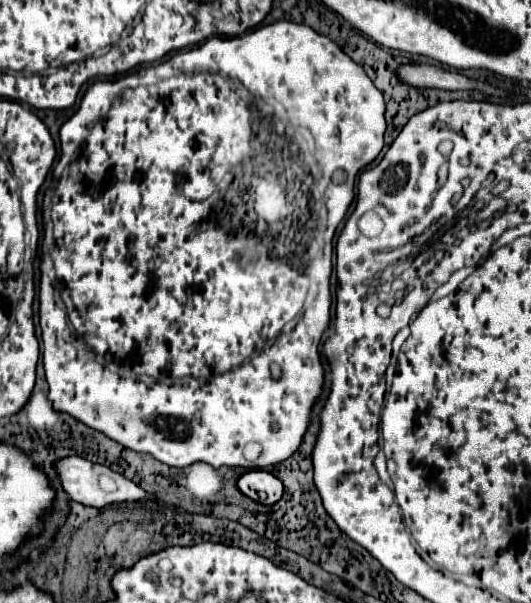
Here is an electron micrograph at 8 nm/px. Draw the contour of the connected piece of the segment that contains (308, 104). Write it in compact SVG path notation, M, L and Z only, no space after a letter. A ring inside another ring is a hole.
M285 20L273 22L273 24L269 24L269 26L261 26L261 28L253 30L253 32L249 32L247 36L235 36L235 38L219 38L219 36L215 36L215 38L209 38L209 40L207 40L205 44L201 44L199 48L179 52L179 54L175 54L171 60L167 60L167 62L163 62L163 64L143 68L143 70L139 70L139 72L135 72L135 74L129 74L129 76L117 80L117 82L95 82L95 84L85 92L85 96L83 96L83 100L81 100L81 104L79 104L79 110L61 126L61 150L65 150L65 152L60 155L59 162L53 171L64 171L67 167L67 174L61 178L59 188L57 188L57 196L55 196L55 200L53 200L55 246L53 246L53 248L51 248L51 246L43 246L43 254L41 254L41 286L39 286L39 288L41 288L41 290L39 290L39 318L41 318L41 322L39 322L39 324L41 324L41 338L43 338L43 364L45 364L45 374L47 374L47 382L49 382L49 388L51 388L49 400L51 400L51 404L53 404L53 408L59 410L59 412L71 414L73 418L81 420L85 426L103 432L105 436L109 436L111 440L123 444L125 448L131 448L131 450L135 450L135 452L151 454L155 460L159 460L159 462L163 462L163 464L169 464L169 466L177 466L177 468L185 468L185 466L189 466L189 464L193 464L193 462L207 462L207 464L211 464L213 468L219 468L219 466L265 468L265 466L273 466L273 464L283 462L285 458L289 458L289 456L299 448L299 444L301 444L301 440L303 440L303 434L305 434L307 424L309 424L309 412L311 412L314 403L317 401L317 396L321 394L321 388L323 388L323 366L321 366L321 358L319 358L320 351L318 344L320 343L321 334L323 334L323 330L328 328L330 320L330 276L332 273L333 253L332 239L338 224L345 218L345 214L347 214L347 210L349 210L349 206L351 206L353 196L355 196L355 178L357 178L357 174L359 174L367 164L371 164L371 162L377 158L377 154L381 152L381 148L383 148L383 134L385 134L385 116L383 116L383 114L385 114L383 94L373 86L373 82L369 80L369 76L365 74L365 70L363 70L359 64L355 64L355 62L353 62L353 60L351 60L335 42L331 42L327 36L317 34L313 28L309 28L309 26L305 26L305 24L285 22ZM265 100L271 100L273 106L265 106ZM271 188L283 188L283 190L285 190L285 196L283 196L283 194L277 194L277 196L271 198L271 196L269 196L269 194L271 194ZM311 190L317 191L318 211L311 211L312 208L309 206L309 204L311 204ZM259 202L263 202L263 208L257 206ZM323 206L325 208L327 206L326 211L328 212L327 229L324 233L325 243L323 247L323 256L315 261L313 260L313 244L311 240L315 238L315 219L318 215L323 214ZM275 210L287 212L287 216L285 216L285 220L283 220L283 226L285 226L283 230L275 230ZM49 248L51 248L51 256L53 256L53 260L55 260L55 268L53 268L51 256L47 254ZM54 287L61 290L60 300L63 302L64 307L59 307L56 300L54 300ZM107 352L111 352L111 354L113 354L115 358L119 358L119 360L131 362L131 368L133 368L133 372L137 372L137 376L135 376L135 378L123 378L123 376L119 376L119 374L113 374L113 372L107 370L105 366L101 366L101 364L97 362L95 354L107 354ZM141 374L147 374L147 376L153 376L153 378L167 378L167 376L169 376L169 378L173 378L173 380L175 380L175 378L179 378L179 380L177 380L175 384L165 384L165 382L161 382L161 380L155 380L155 382L147 384L145 380L139 378ZM249 442L259 442L261 448L263 448L261 454L259 454L259 458L253 460L253 462L249 462L249 460L243 456L243 448L245 448L245 444L249 444Z

